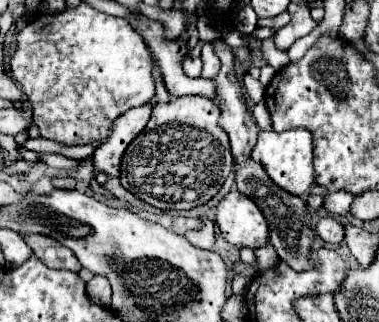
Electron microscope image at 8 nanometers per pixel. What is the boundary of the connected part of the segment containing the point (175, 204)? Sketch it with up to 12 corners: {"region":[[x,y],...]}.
{"region":[[155,104],[121,186],[159,210],[211,200],[233,170],[219,106]]}

